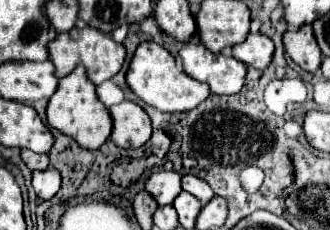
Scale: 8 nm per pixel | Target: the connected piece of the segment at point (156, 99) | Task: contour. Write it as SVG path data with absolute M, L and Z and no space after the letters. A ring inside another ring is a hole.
M152 41L138 45L134 59L130 63L130 69L126 73L126 83L142 101L146 101L148 105L152 105L164 113L190 111L210 97L210 87L206 83L190 79L176 65L176 59L168 53L168 49L164 49L158 43L152 43Z

